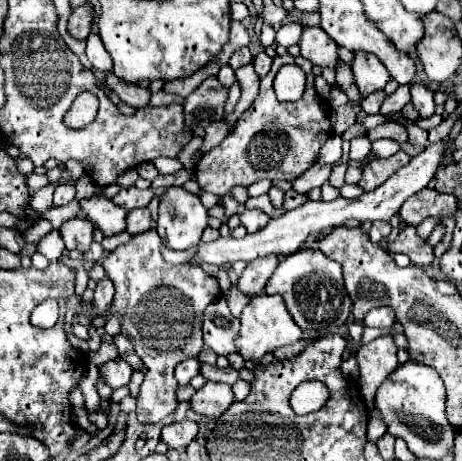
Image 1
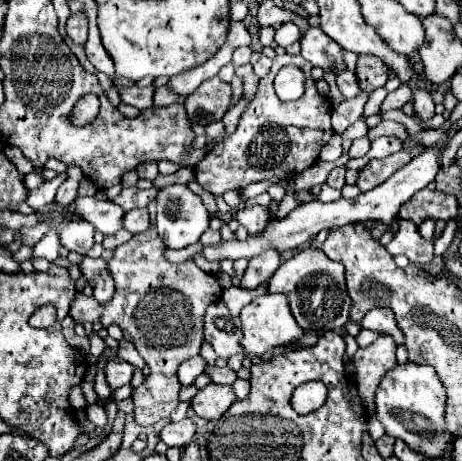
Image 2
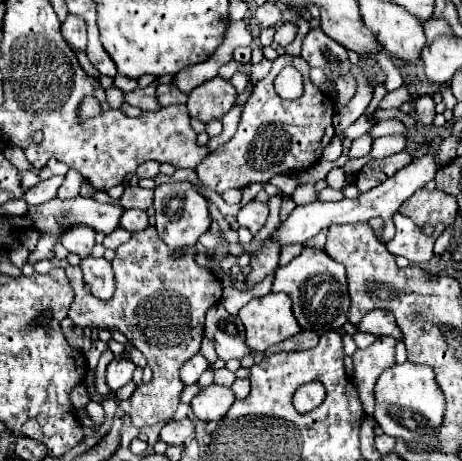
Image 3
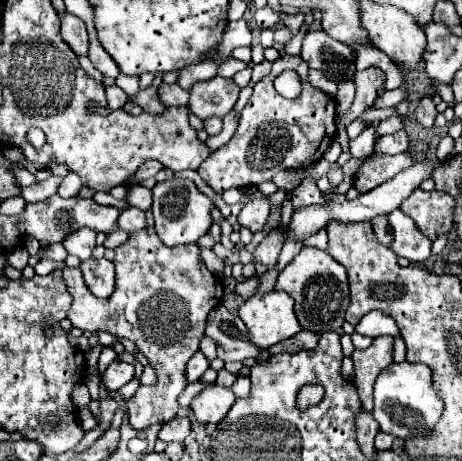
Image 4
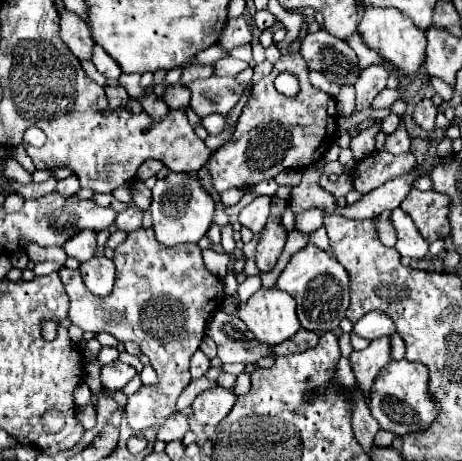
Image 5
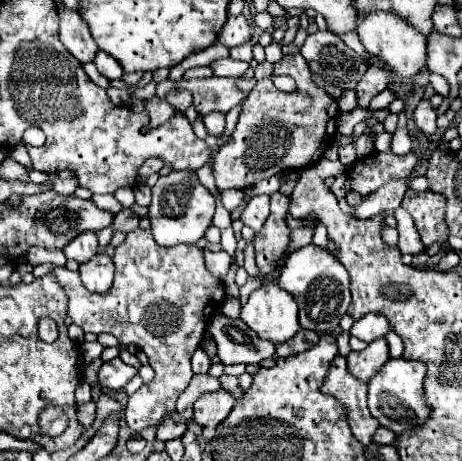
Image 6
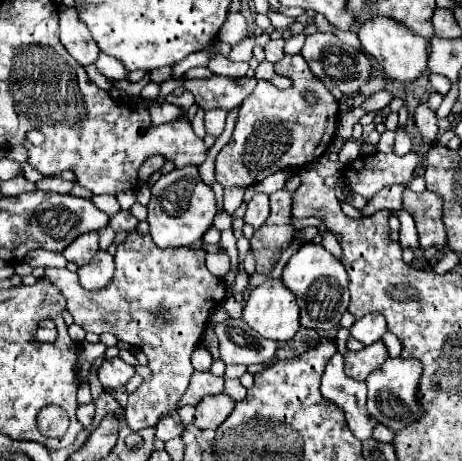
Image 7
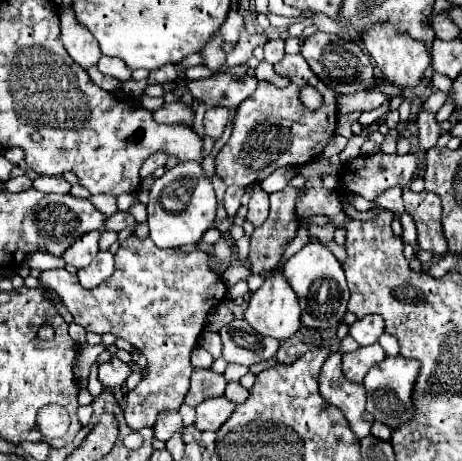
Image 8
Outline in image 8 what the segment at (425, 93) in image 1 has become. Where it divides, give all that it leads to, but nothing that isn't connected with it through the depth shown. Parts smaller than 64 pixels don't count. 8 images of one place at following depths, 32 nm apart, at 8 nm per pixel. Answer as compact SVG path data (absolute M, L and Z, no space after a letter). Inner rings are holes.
M420 112L420 120L416 124L420 130L420 150L428 152L432 146L436 146L436 140L440 138L442 130L434 116L428 116L428 112Z

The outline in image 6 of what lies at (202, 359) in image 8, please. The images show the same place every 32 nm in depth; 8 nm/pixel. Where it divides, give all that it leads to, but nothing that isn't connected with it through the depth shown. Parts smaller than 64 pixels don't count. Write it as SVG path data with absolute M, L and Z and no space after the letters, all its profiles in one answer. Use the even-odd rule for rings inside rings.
M198 348L198 350L194 352L194 356L192 356L192 370L194 370L194 374L208 372L208 370L210 370L210 366L212 366L210 356L206 354L206 350L204 350L204 348Z

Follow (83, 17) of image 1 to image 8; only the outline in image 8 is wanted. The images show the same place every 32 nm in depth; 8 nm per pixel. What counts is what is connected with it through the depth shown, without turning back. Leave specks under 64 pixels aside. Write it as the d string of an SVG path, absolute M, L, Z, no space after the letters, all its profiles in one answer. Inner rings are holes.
M60 6L60 26L62 26L60 38L70 58L76 64L80 64L84 70L88 70L90 66L96 66L102 52L96 40L90 36L90 32L84 26L76 24L76 18L70 6Z

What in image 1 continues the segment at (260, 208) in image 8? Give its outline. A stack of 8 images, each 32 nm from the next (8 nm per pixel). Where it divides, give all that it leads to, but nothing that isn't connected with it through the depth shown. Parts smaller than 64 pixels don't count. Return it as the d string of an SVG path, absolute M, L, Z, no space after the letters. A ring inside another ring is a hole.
M260 208L244 210L242 214L238 214L238 218L240 218L242 226L246 226L246 230L248 230L250 234L258 232L260 228L264 228L264 224L268 224L268 220L270 220L270 216L268 216L268 214L264 214Z

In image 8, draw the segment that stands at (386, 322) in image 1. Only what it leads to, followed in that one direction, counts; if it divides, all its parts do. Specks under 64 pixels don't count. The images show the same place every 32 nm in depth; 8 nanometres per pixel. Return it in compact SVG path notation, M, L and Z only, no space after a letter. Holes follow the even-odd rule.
M366 316L356 320L350 326L350 336L360 344L360 346L370 346L378 342L380 334L384 332L384 320L380 316Z

